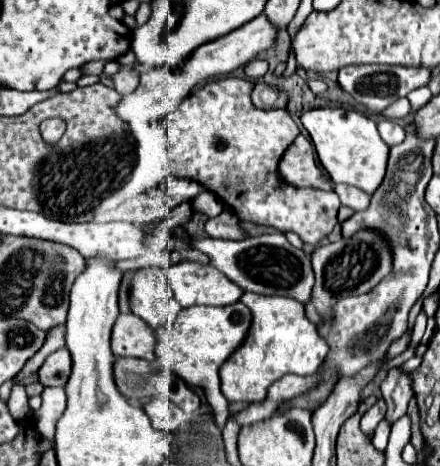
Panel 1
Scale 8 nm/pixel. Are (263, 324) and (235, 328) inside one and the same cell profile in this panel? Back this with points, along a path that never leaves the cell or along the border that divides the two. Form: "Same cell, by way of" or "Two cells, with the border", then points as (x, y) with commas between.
Two cells, with the border (229, 402), (221, 390), (219, 370), (240, 348), (240, 345), (244, 344), (253, 321), (252, 310), (240, 300)

